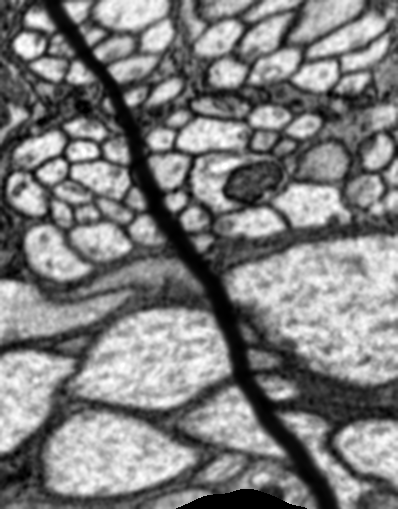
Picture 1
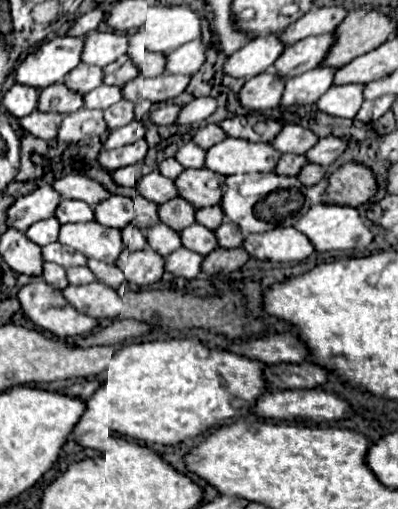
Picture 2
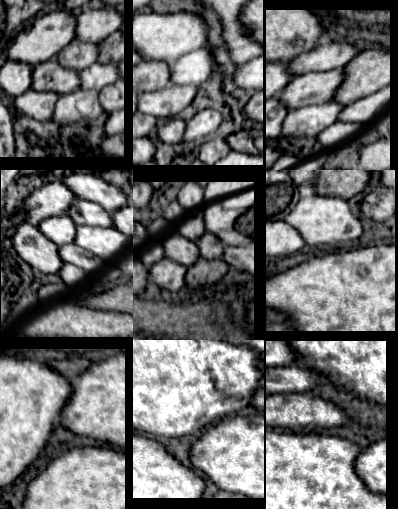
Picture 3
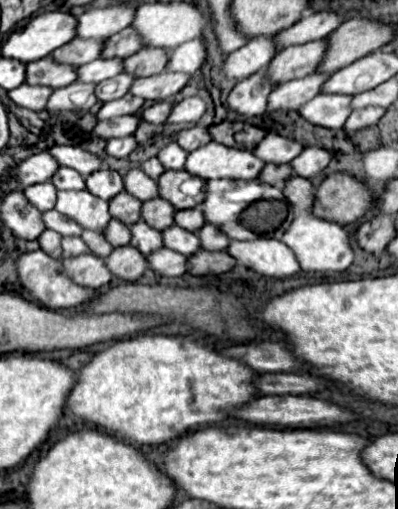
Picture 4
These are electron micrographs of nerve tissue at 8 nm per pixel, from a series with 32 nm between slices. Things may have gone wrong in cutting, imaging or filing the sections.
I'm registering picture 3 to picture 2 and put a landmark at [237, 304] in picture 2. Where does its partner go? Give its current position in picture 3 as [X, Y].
[215, 317]

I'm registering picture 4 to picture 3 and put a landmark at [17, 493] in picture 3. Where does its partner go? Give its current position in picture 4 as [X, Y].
[20, 474]

